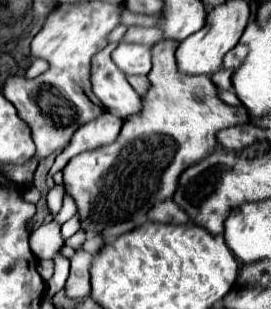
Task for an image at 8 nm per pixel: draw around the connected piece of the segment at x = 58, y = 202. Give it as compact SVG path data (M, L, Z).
M55 184L46 196L48 208L53 217L60 211L63 204L65 189L61 185Z

